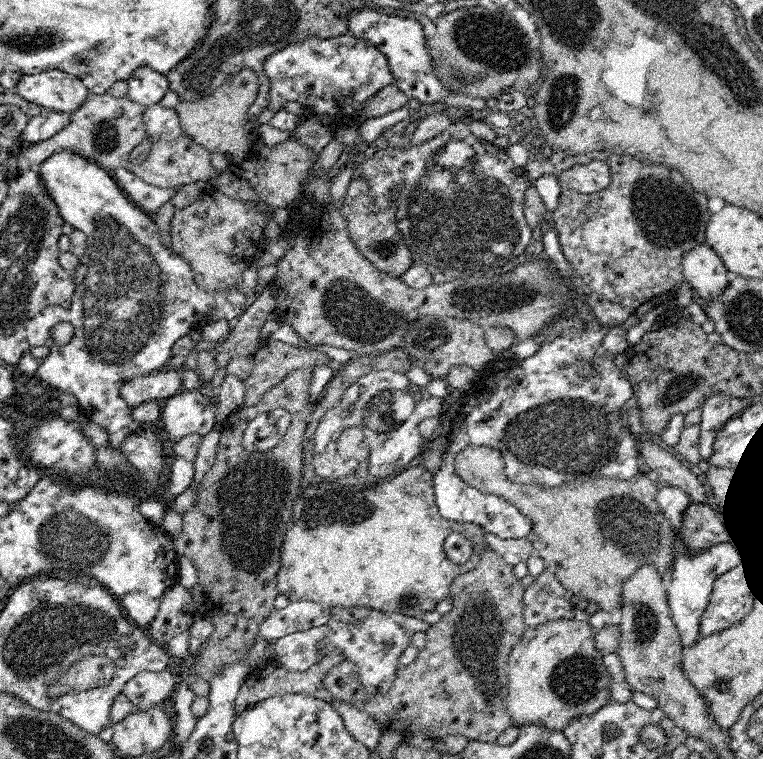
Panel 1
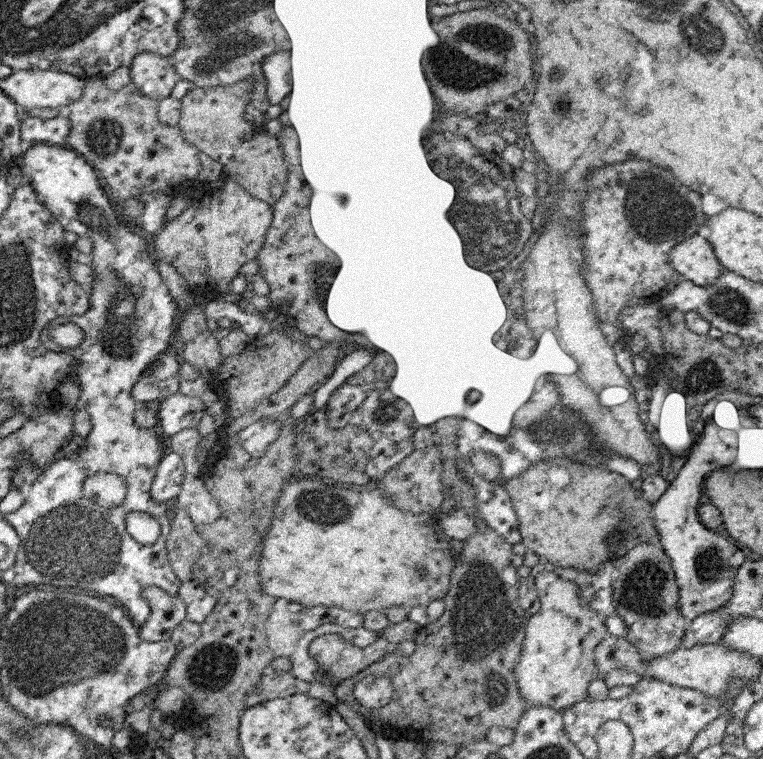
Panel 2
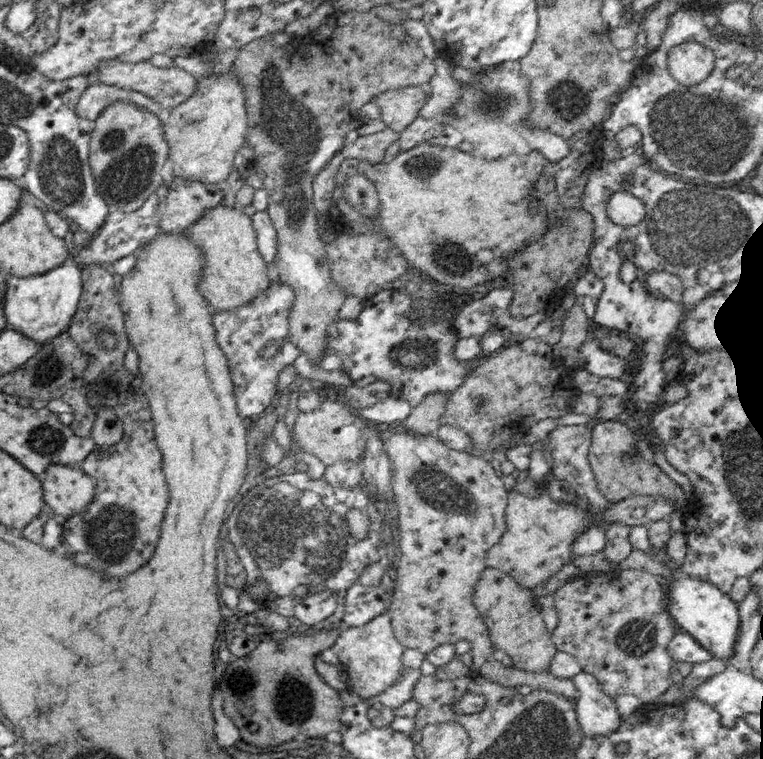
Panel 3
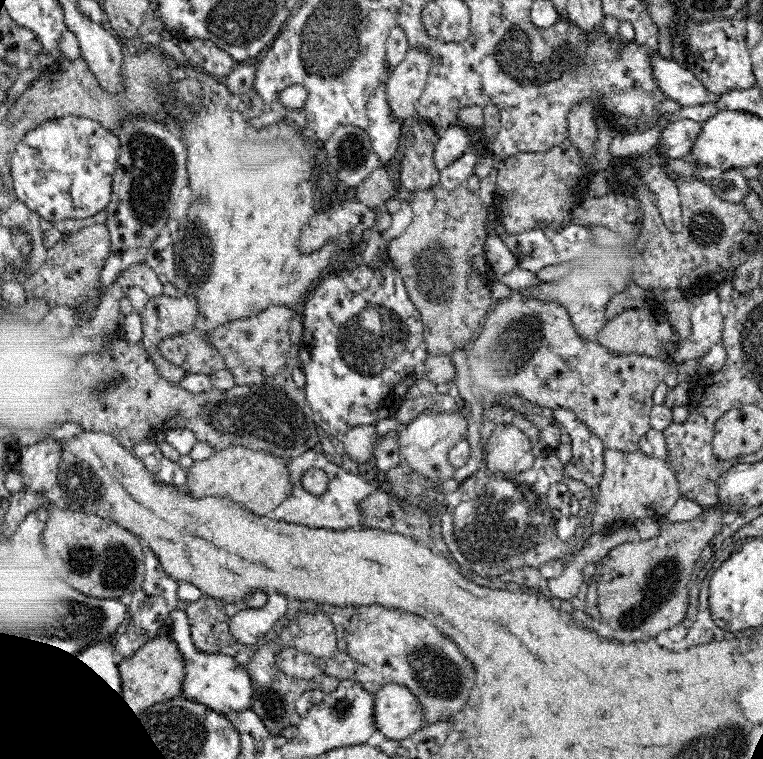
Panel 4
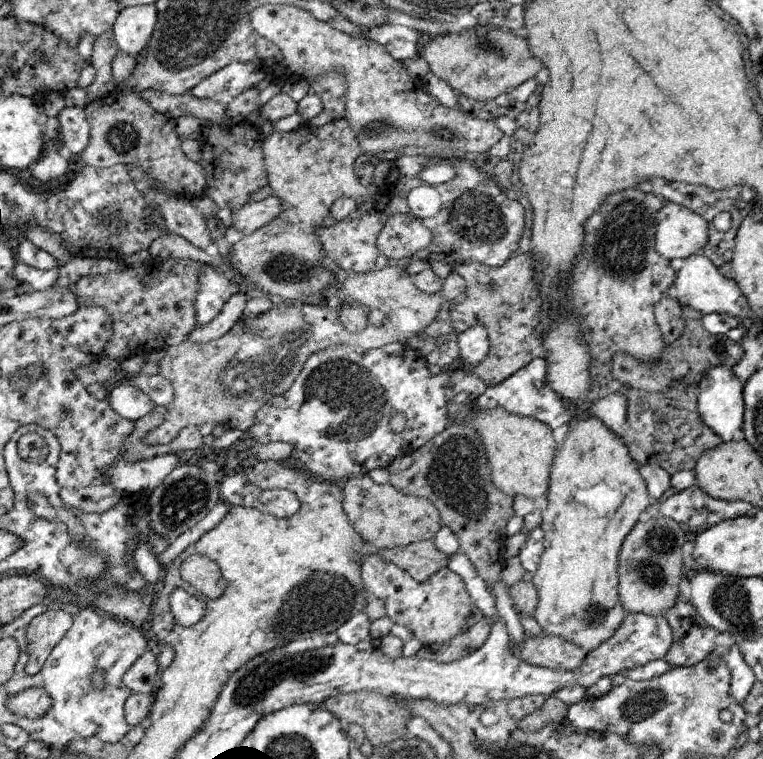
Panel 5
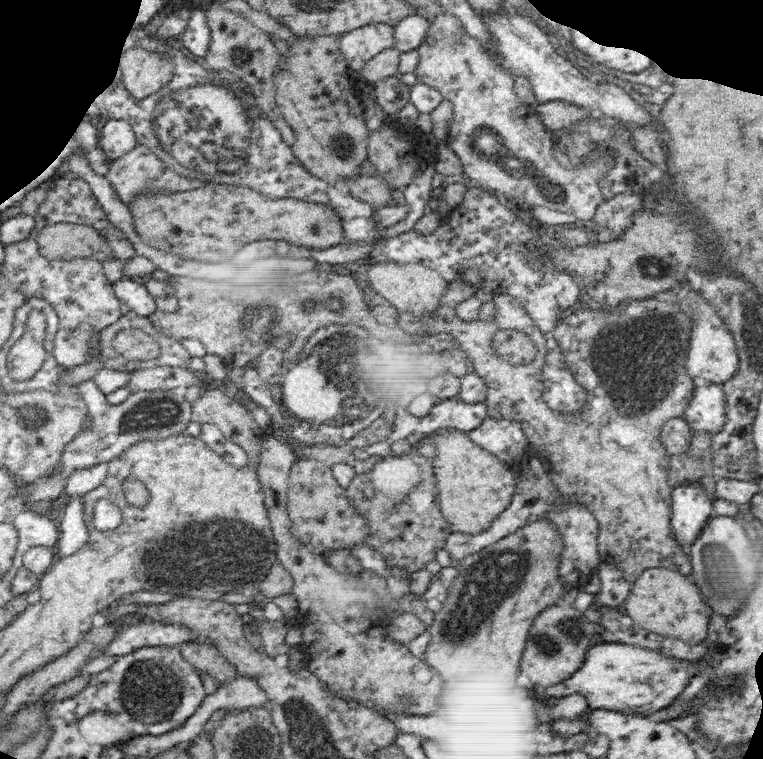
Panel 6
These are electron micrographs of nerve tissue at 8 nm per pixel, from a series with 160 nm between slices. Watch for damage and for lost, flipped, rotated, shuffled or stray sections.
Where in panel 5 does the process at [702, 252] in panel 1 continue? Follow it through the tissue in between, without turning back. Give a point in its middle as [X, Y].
[680, 233]

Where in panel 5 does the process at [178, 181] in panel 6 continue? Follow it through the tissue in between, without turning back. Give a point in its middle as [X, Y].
[70, 273]

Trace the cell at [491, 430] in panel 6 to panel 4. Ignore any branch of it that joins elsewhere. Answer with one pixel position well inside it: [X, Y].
[338, 508]

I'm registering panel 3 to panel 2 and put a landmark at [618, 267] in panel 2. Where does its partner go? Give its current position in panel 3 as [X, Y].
[139, 478]

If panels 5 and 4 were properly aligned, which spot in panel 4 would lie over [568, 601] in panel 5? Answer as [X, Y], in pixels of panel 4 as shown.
[106, 470]

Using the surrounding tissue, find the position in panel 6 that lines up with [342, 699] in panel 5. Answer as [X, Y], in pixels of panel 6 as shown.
[218, 657]

